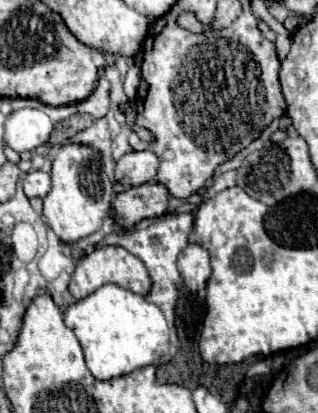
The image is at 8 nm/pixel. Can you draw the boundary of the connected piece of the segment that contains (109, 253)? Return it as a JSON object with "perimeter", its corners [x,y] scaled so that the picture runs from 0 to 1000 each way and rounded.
{"perimeter":[[[311,598],[286,617],[248,627],[242,651],[217,680],[217,709],[248,729],[336,685],[362,685],[362,690],[406,700],[418,709],[437,709],[437,714],[462,714],[475,705],[475,676],[462,666],[450,632],[437,632],[425,617],[412,617],[387,598]]]}

